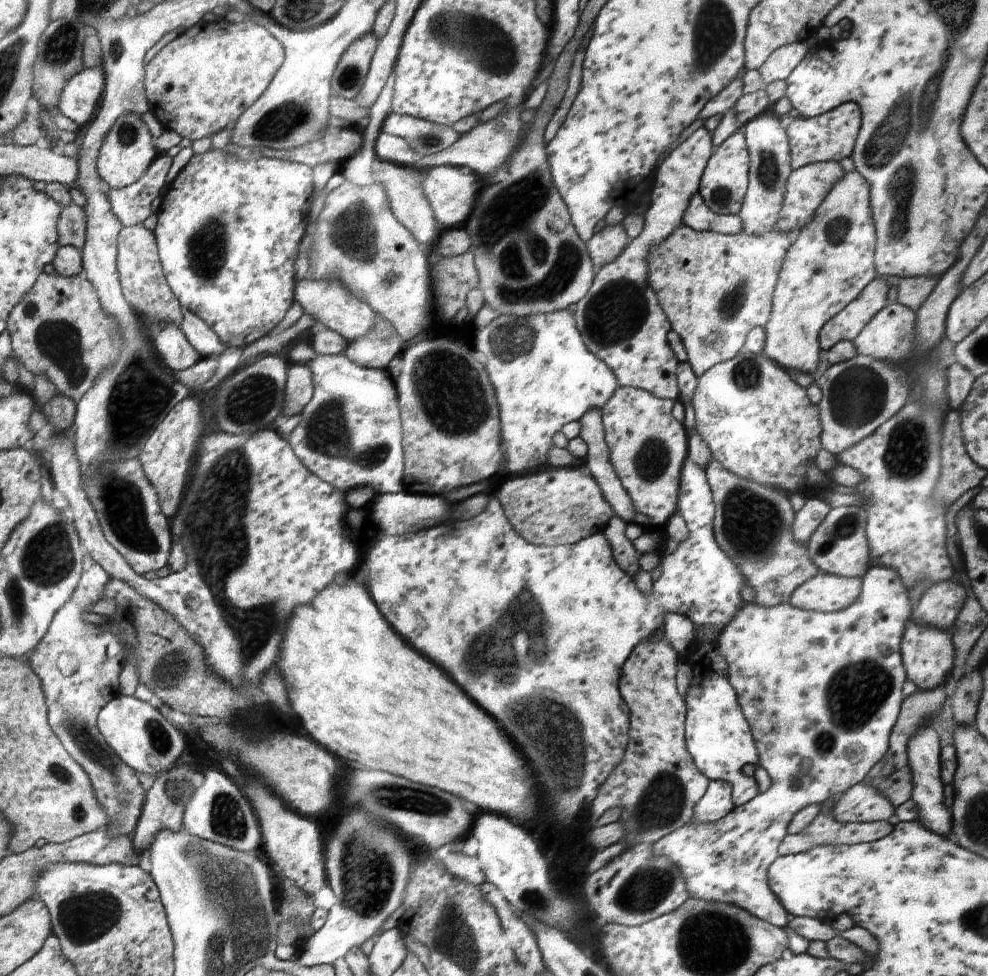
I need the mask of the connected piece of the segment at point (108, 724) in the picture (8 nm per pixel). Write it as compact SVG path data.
M119 696L105 704L97 718L97 727L110 748L130 768L144 774L160 774L176 762L184 750L184 738L173 724L164 718L160 710L153 708L148 701Z

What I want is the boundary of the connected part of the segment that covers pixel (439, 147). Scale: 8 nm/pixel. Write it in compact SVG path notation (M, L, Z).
M389 112L381 124L385 133L405 138L420 157L437 155L461 138L457 129L420 117Z

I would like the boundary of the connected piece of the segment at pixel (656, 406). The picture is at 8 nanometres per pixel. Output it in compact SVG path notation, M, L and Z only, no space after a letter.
M618 386L616 392L610 396L608 404L601 406L600 409L610 462L622 486L632 497L636 512L648 518L647 528L660 531L664 529L671 516L679 512L680 470L683 470L686 456L689 456L686 432L682 424L672 418L672 404L674 403L675 400L662 399L644 389Z

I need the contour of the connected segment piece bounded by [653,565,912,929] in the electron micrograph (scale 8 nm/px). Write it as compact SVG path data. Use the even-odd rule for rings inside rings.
M874 565L868 569L863 576L863 591L860 596L850 605L841 611L821 613L820 611L809 611L799 609L788 603L780 603L773 607L766 608L756 603L745 603L742 605L742 612L734 615L734 624L730 628L721 630L719 634L719 650L726 660L730 660L730 684L738 688L738 696L742 696L742 708L746 708L746 720L750 720L750 728L754 728L754 740L758 740L757 753L762 756L758 759L760 765L767 772L770 778L770 786L756 798L749 800L742 807L734 806L728 815L720 820L711 823L688 823L676 831L672 831L664 838L653 844L653 854L668 857L681 871L688 886L689 896L693 899L703 901L723 902L729 905L736 905L746 909L754 916L768 921L770 924L785 928L788 921L788 913L785 907L780 904L777 896L770 890L768 882L768 870L772 861L780 854L780 846L789 834L789 822L798 815L798 812L808 805L821 805L836 793L845 793L849 788L858 784L870 772L889 749L889 736L896 724L901 709L902 686L907 680L903 667L902 655L900 654L900 643L905 622L910 618L912 606L907 597L907 588L900 578L898 571L884 565Z

